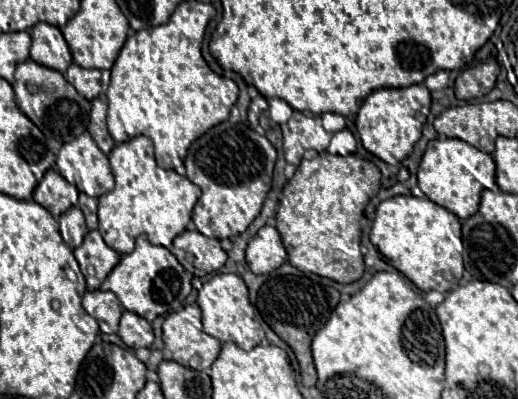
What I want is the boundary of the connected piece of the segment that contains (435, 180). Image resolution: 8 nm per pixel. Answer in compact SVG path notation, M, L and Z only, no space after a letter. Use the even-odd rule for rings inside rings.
M436 138L428 142L428 148L420 160L418 186L438 206L450 210L458 218L466 220L478 212L482 190L498 190L494 182L496 164L490 154L480 152L460 138Z

